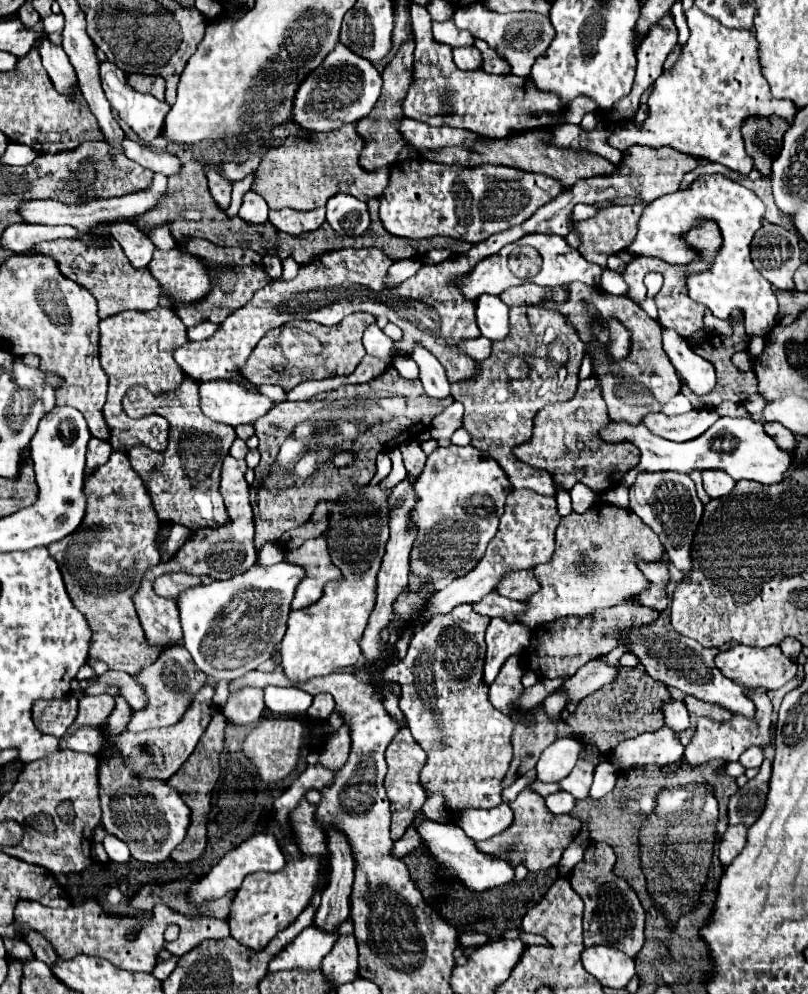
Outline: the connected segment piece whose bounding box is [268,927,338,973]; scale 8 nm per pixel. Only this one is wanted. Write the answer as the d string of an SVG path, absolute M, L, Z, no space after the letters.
M316 927L304 929L302 933L298 933L298 937L294 937L294 941L290 941L290 945L286 945L270 963L268 963L268 971L282 971L282 969L318 969L322 959L326 957L326 953L330 953L334 941L338 939L338 935L320 931Z

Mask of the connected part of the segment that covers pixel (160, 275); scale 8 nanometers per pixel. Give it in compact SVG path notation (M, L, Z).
M178 247L170 251L156 249L152 261L148 263L148 269L150 273L154 273L154 279L158 281L168 303L198 303L212 289L212 279L204 261L200 257L184 253Z

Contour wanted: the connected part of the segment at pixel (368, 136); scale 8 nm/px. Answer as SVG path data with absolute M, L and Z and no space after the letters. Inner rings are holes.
M408 39L408 43L398 51L398 55L388 63L388 67L382 73L384 87L382 87L382 95L378 99L378 105L374 105L374 109L356 125L356 133L362 135L362 139L366 141L366 145L362 149L362 157L360 157L362 169L376 171L382 165L392 165L398 159L398 149L406 147L406 141L402 141L402 133L398 133L398 117L404 117L402 97L406 97L406 89L410 87L410 77L414 71L412 51L414 51L414 41Z

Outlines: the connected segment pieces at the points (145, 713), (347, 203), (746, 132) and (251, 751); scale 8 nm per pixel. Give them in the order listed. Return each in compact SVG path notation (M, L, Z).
M174 645L160 653L158 661L150 667L146 667L142 673L138 673L136 681L146 689L148 695L148 707L142 711L134 711L132 721L128 723L128 731L144 731L152 727L168 727L182 719L186 709L190 707L194 695L204 685L206 675L194 665L190 653L182 645Z
M338 193L326 205L326 221L336 233L362 235L370 225L370 215L366 203Z
M750 117L750 121L742 125L746 151L762 175L770 175L770 165L782 149L782 137L788 127L790 123L782 117Z
M262 719L258 727L250 731L250 735L244 741L244 755L256 765L262 781L272 783L272 781L282 781L284 777L288 777L288 773L298 763L300 745L302 745L302 737L306 729L308 725L296 719Z

